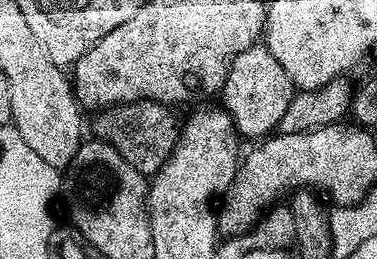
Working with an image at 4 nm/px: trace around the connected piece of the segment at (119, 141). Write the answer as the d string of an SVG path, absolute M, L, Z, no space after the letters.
M133 101L130 105L109 105L94 114L94 136L101 141L108 141L117 151L121 151L121 159L125 163L137 167L144 175L154 175L169 159L173 147L179 138L180 122L168 106L159 101Z

